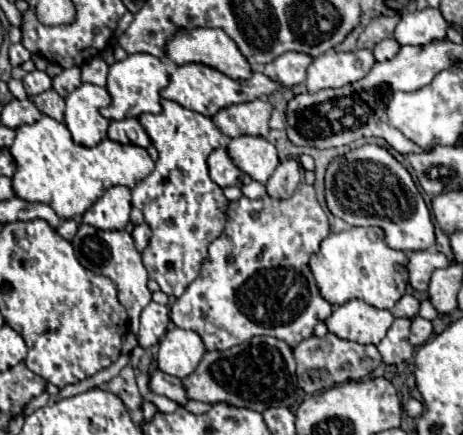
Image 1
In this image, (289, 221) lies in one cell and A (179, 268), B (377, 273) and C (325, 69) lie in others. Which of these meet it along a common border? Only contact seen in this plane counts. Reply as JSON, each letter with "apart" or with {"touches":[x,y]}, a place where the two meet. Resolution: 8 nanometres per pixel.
{"A":{"touches":[206,255]},"B":{"touches":[313,275]},"C":"apart"}

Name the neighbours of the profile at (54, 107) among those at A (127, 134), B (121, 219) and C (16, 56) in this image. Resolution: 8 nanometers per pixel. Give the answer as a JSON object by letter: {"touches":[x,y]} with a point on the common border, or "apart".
{"A":"apart","B":"apart","C":"apart"}

